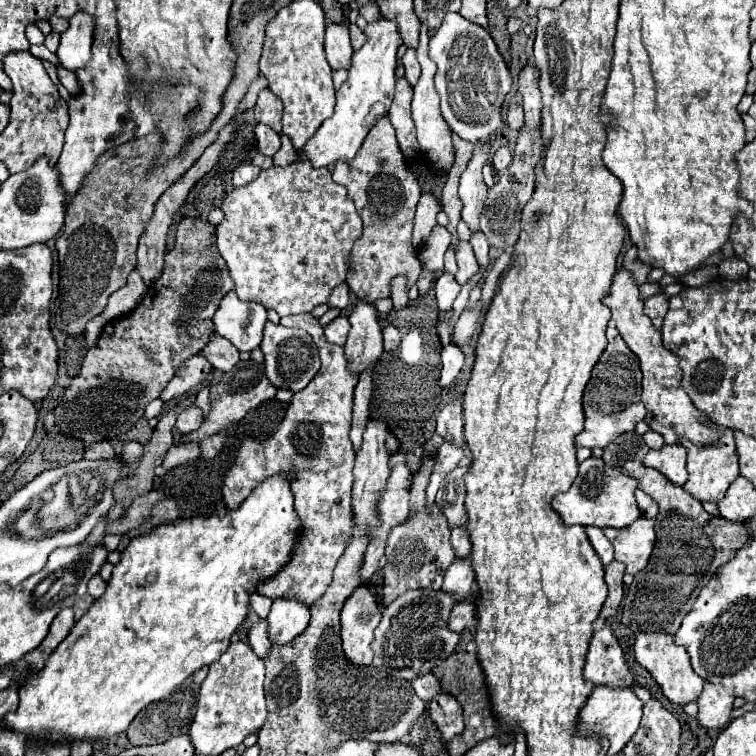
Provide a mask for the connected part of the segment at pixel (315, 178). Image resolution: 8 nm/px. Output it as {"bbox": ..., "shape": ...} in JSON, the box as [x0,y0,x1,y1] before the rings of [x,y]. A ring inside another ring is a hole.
{"bbox":[216,160,362,316],"shape":[[[296,160],[292,162],[290,166],[272,166],[268,170],[262,170],[260,176],[242,186],[242,188],[234,188],[222,202],[220,210],[224,212],[224,220],[216,226],[216,248],[220,252],[220,256],[226,260],[226,266],[228,266],[228,272],[234,280],[234,292],[238,294],[240,300],[248,300],[248,302],[258,302],[262,304],[266,310],[276,310],[278,316],[288,316],[288,314],[302,314],[302,312],[312,312],[312,308],[320,306],[320,304],[328,304],[328,296],[330,292],[344,284],[346,282],[346,274],[350,272],[350,250],[354,246],[354,242],[360,238],[362,234],[362,222],[360,222],[360,216],[356,214],[356,208],[354,208],[354,202],[350,200],[348,192],[344,190],[344,186],[336,184],[332,180],[332,174],[328,172],[328,168],[312,168],[308,166],[308,162],[304,160]]]}

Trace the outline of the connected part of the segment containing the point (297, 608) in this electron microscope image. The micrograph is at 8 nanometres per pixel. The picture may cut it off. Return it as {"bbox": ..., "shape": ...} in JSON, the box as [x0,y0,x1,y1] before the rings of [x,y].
{"bbox":[266,600,310,644],"shape":[[[274,600],[272,610],[266,618],[268,622],[268,638],[272,644],[288,644],[292,642],[310,622],[310,608],[300,602],[284,602]]]}

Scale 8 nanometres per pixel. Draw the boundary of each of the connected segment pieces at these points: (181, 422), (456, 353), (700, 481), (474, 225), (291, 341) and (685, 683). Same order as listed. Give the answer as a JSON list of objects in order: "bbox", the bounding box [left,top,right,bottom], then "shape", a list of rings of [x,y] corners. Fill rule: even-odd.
[{"bbox":[176,406,204,434],"shape":[[[190,406],[178,414],[176,428],[180,434],[190,434],[192,430],[196,430],[200,426],[202,420],[204,420],[204,412],[198,406]]]},{"bbox":[440,344,464,388],"shape":[[[448,344],[442,348],[442,374],[440,374],[440,386],[442,388],[454,384],[462,364],[464,364],[464,354],[458,346]]]},{"bbox":[682,428,740,502],"shape":[[[722,428],[718,432],[718,442],[716,444],[706,444],[706,446],[696,446],[690,440],[682,440],[682,446],[688,448],[688,482],[684,484],[684,490],[688,490],[696,500],[704,502],[720,502],[724,492],[728,490],[730,482],[740,474],[738,472],[738,454],[736,454],[736,444],[734,444],[734,434],[728,428]]]},{"bbox":[460,146,488,232],"shape":[[[474,146],[474,156],[460,178],[460,198],[464,202],[462,220],[468,224],[470,232],[480,232],[478,220],[488,192],[488,186],[482,180],[482,166],[486,164],[486,158],[488,158],[488,148]]]},{"bbox":[260,322,320,394],"shape":[[[266,322],[260,350],[264,352],[264,374],[268,376],[272,386],[292,390],[294,394],[300,392],[304,386],[308,386],[316,370],[320,368],[318,350],[316,350],[316,344],[312,342],[312,336],[304,334],[304,330],[300,328],[284,328],[280,324]]]},{"bbox":[634,632,704,706],"shape":[[[640,632],[636,636],[636,642],[634,642],[634,658],[636,662],[646,668],[652,678],[658,682],[662,694],[672,702],[672,704],[678,704],[678,706],[686,706],[688,702],[696,702],[700,692],[702,692],[702,686],[704,682],[700,680],[700,676],[692,670],[690,662],[688,662],[688,654],[682,646],[676,646],[672,636],[664,634],[664,632]]]}]

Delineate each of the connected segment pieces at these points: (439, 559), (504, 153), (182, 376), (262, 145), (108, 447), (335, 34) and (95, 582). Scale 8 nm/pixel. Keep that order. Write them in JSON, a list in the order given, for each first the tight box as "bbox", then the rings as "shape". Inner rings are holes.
[{"bbox":[384,460,454,604],"shape":[[[432,460],[426,462],[424,470],[420,472],[418,478],[414,478],[412,488],[410,488],[410,504],[416,508],[416,516],[410,522],[404,522],[396,526],[388,538],[386,546],[386,566],[384,570],[384,604],[394,602],[400,594],[408,590],[418,590],[418,588],[432,588],[440,590],[444,574],[448,566],[454,562],[452,558],[452,546],[450,546],[450,528],[446,524],[446,518],[438,512],[438,506],[432,508],[432,514],[426,512],[424,504],[424,490],[430,478],[432,470]]]},{"bbox":[492,148,512,172],"shape":[[[498,148],[496,154],[492,156],[492,166],[496,172],[502,172],[504,168],[508,168],[510,162],[512,162],[512,152],[508,148]]]},{"bbox":[160,354,212,402],"shape":[[[196,354],[192,358],[188,358],[180,368],[178,372],[174,374],[174,378],[166,384],[166,388],[162,390],[160,394],[160,400],[164,402],[170,402],[174,398],[180,398],[184,392],[194,392],[200,388],[200,384],[206,380],[206,376],[210,374],[212,366],[210,362],[202,356],[202,354]]]},{"bbox":[256,124,280,156],"shape":[[[256,124],[256,144],[258,144],[258,150],[266,156],[274,156],[278,150],[280,150],[280,136],[278,132],[274,132],[272,128],[268,128],[266,124]]]},{"bbox":[84,442,116,460],"shape":[[[96,442],[90,448],[86,448],[84,458],[86,460],[112,460],[116,458],[116,452],[110,442]]]},{"bbox":[324,22,352,70],"shape":[[[328,22],[326,24],[326,40],[324,40],[324,50],[326,50],[326,60],[334,70],[350,66],[350,56],[352,56],[352,46],[350,46],[350,36],[348,28],[342,24]]]},{"bbox":[88,574,106,600],"shape":[[[96,574],[96,576],[88,582],[88,594],[96,600],[96,598],[100,598],[100,596],[104,594],[104,590],[106,590],[106,582]]]}]

